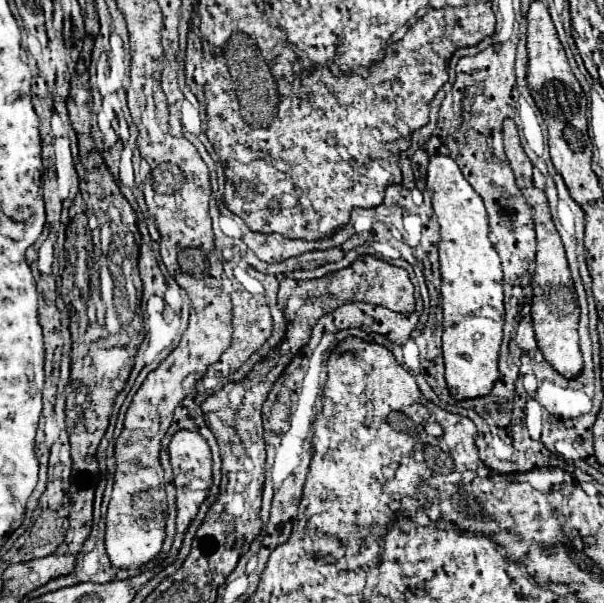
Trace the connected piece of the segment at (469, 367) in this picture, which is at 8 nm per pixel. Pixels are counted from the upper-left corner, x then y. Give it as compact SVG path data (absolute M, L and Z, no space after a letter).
M434 154L426 176L432 194L432 206L440 224L440 270L442 270L442 308L444 308L444 336L442 352L446 366L446 384L456 400L486 396L498 380L498 350L502 344L504 326L504 290L500 256L488 240L488 214L480 194L462 176L458 164L450 156Z

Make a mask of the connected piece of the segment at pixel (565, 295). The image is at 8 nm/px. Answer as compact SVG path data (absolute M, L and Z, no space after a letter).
M510 118L504 120L504 150L506 150L508 162L514 170L518 188L522 190L524 198L534 206L538 252L536 252L536 274L534 274L534 282L532 282L532 290L534 290L532 320L534 320L538 348L544 354L546 362L556 372L560 372L564 378L576 378L584 368L584 360L582 360L582 352L580 352L580 346L578 346L580 306L578 306L578 298L576 298L576 292L574 292L574 282L570 278L570 268L568 268L568 262L566 262L566 254L564 254L560 234L558 234L558 230L552 222L552 216L550 216L546 194L544 194L544 190L538 190L532 184L532 162L526 156L522 144L520 144L520 138L518 138L516 124Z

